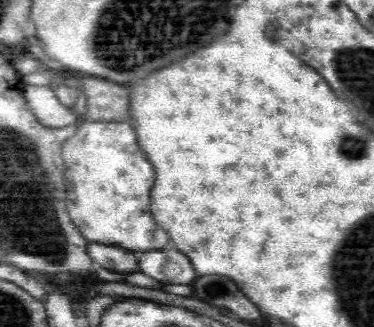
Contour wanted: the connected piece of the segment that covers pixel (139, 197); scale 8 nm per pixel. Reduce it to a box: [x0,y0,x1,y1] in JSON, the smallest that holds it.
[63,120,169,255]

